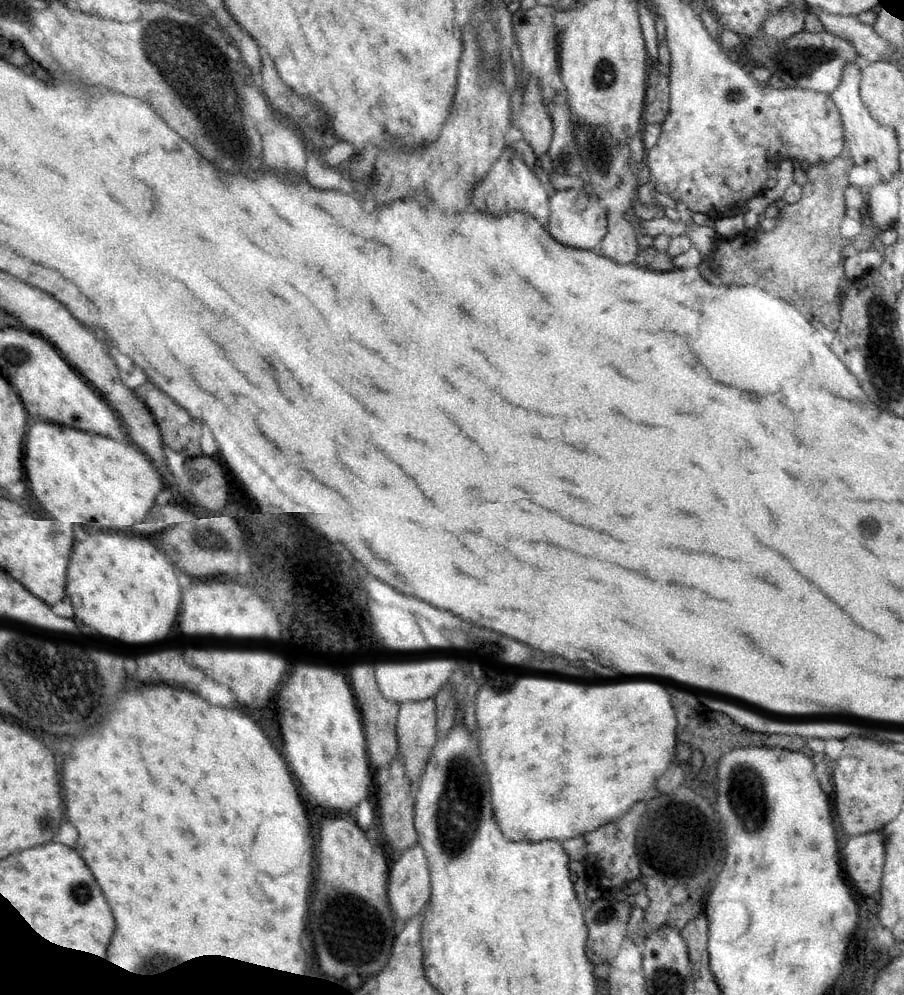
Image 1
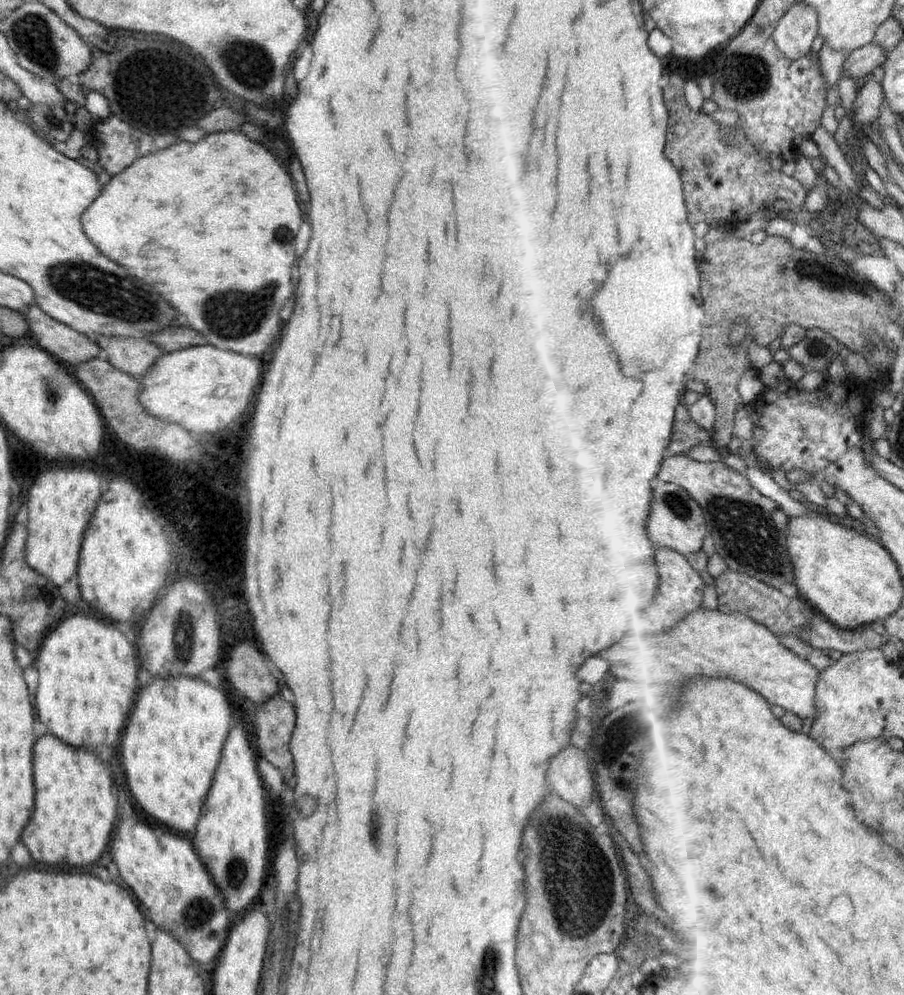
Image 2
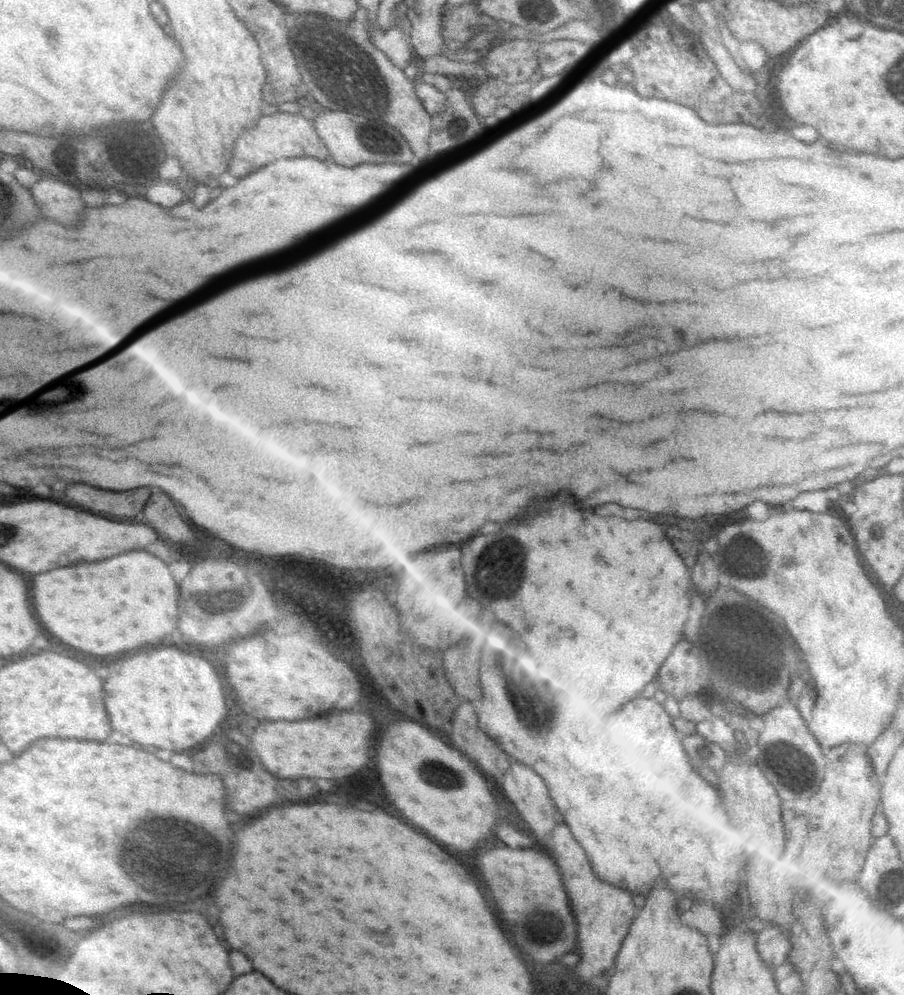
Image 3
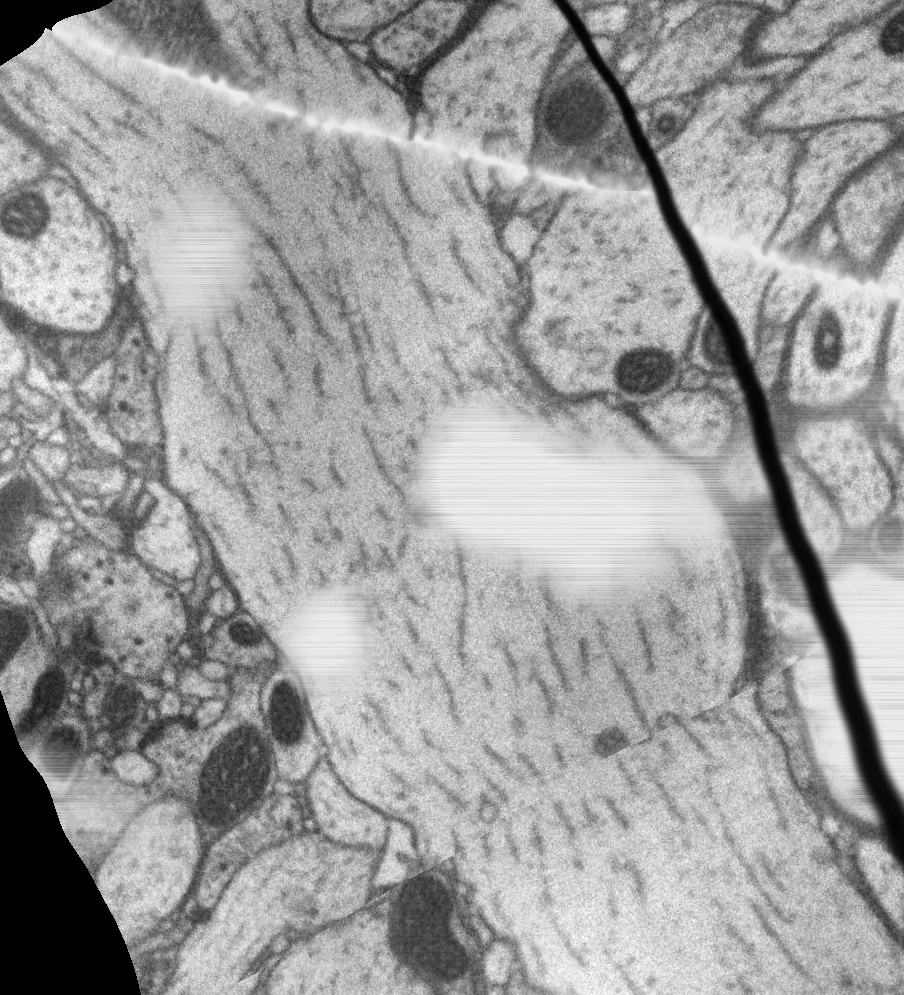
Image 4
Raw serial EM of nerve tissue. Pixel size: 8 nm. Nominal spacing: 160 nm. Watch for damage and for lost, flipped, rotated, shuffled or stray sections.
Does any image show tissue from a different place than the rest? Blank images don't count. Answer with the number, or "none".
none

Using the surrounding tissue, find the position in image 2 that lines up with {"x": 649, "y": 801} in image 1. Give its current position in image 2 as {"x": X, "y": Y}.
{"x": 179, "y": 130}

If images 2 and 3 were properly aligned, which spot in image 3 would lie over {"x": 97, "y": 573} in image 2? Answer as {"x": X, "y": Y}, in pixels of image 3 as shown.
{"x": 250, "y": 690}

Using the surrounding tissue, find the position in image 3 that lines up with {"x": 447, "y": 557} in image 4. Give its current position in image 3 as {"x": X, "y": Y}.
{"x": 408, "y": 305}

